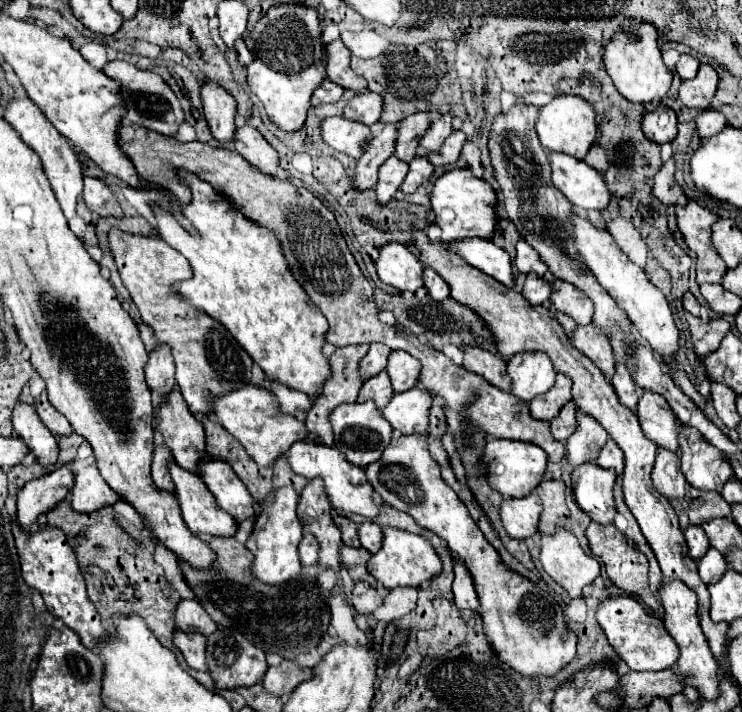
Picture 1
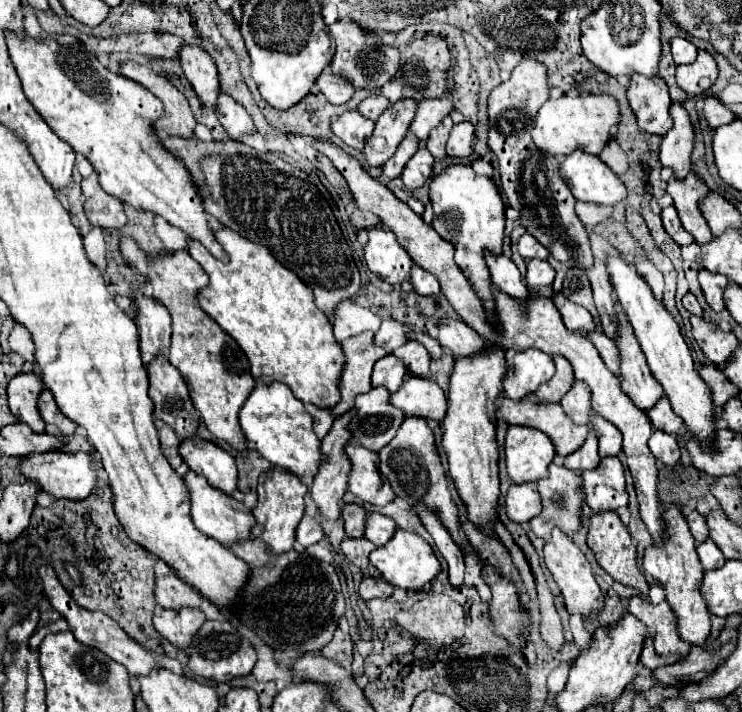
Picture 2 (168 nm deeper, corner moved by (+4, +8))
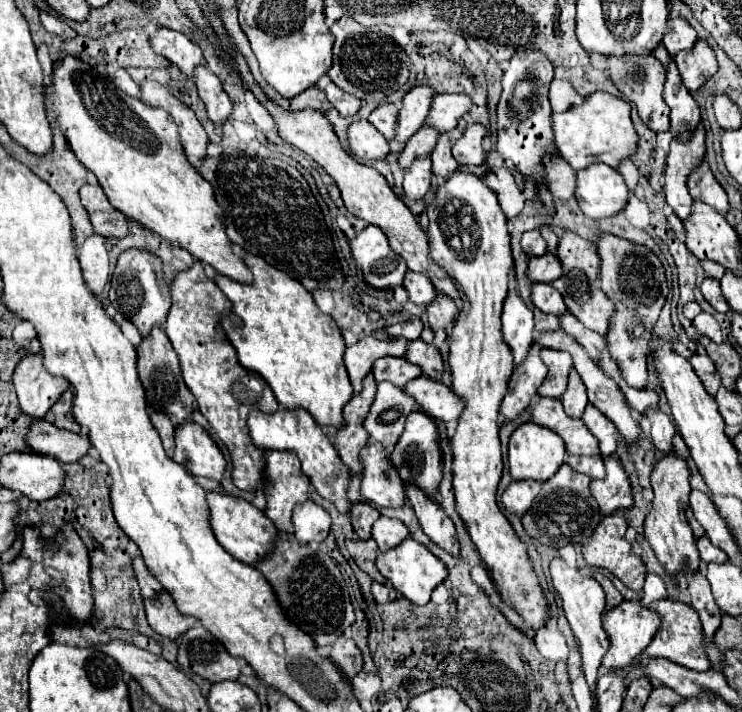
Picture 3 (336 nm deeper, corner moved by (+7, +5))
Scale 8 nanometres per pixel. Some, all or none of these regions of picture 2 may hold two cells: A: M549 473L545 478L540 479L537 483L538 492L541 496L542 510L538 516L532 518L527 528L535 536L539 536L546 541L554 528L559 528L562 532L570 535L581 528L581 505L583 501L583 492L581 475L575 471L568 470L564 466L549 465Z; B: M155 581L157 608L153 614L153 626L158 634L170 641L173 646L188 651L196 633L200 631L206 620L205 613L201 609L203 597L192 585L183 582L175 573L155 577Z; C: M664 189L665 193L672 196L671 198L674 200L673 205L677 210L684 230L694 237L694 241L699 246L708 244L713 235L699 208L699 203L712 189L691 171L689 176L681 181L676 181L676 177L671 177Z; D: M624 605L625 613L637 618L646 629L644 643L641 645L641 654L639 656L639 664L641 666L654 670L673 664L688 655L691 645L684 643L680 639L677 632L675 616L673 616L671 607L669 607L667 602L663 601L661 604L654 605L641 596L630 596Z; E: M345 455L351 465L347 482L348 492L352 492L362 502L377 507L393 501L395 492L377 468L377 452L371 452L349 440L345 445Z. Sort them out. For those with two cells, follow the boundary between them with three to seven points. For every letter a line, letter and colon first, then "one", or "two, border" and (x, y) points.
A: one
B: two, border (157, 605), (159, 604), (169, 610), (178, 610), (185, 607), (200, 609)
C: one
D: one
E: one

